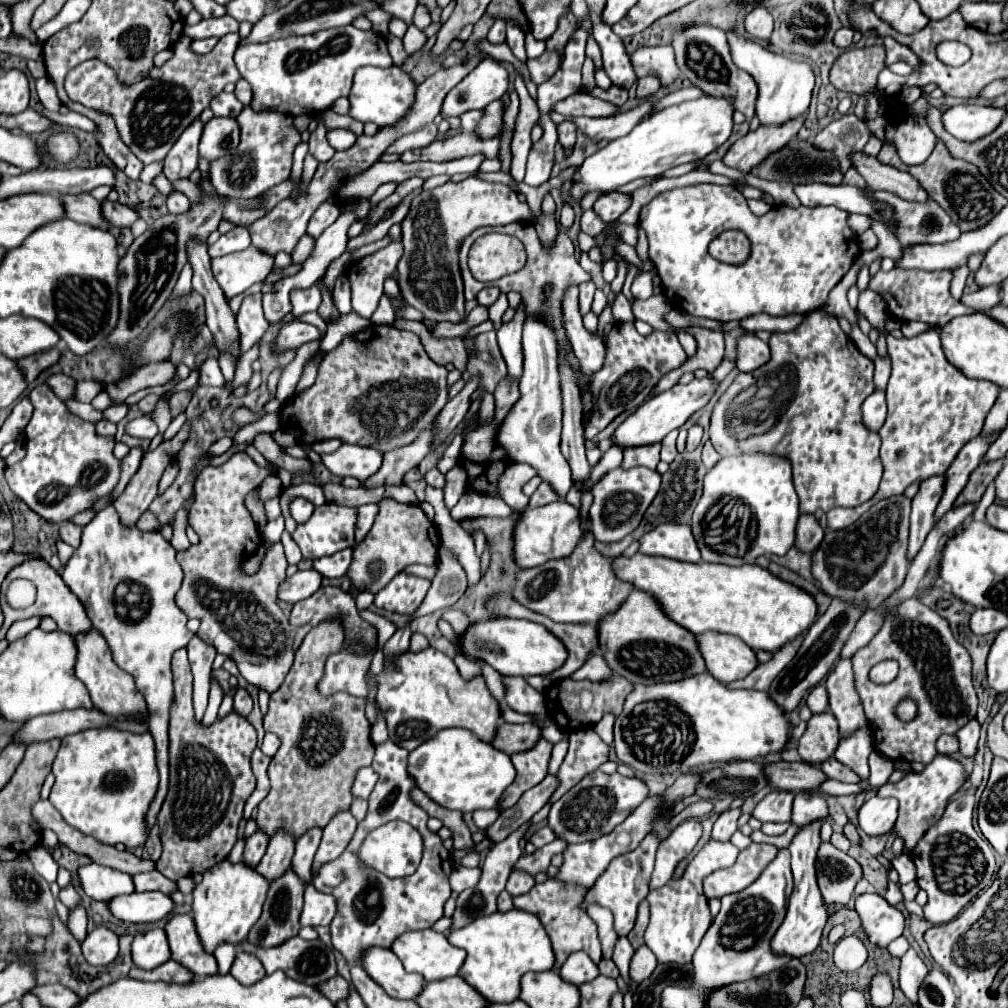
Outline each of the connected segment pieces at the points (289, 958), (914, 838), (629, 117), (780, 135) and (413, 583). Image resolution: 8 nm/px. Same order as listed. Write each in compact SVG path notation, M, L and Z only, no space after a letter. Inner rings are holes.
M296 936L280 944L280 948L270 948L268 952L256 952L256 948L248 948L248 942L242 942L242 948L260 958L266 974L282 970L290 978L312 986L338 976L334 954L320 940L304 942Z
M938 754L928 766L924 766L922 772L910 772L900 782L896 784L888 782L878 790L878 796L894 796L900 802L896 834L904 838L904 848L914 850L914 846L924 836L924 832L930 828L930 824L934 824L942 816L948 804L948 798L964 784L964 780L966 780L964 768L956 760L944 754Z
M640 100L638 106L634 106L628 112L618 112L616 116L606 116L606 118L588 118L588 117L565 117L554 111L550 111L551 120L557 124L565 119L571 119L578 128L584 130L584 134L590 140L596 142L610 142L614 138L622 138L628 132L632 132L632 128L636 124L640 124L648 114L652 114L654 106L658 100Z
M808 112L780 126L758 126L754 132L748 132L744 138L734 142L734 146L724 156L724 164L742 172L750 172L750 168L764 160L764 156L776 152L776 148L782 148L782 144L788 144L788 140L802 128L806 116Z
M402 572L388 584L388 588L376 594L374 606L388 612L412 614L418 608L420 600L424 598L424 592L428 592L430 585L431 581L426 578Z

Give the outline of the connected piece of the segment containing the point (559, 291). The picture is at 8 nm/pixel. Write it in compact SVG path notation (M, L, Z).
M508 224L508 226L494 226L494 232L502 232L502 234L510 234L510 236L518 236L518 240L524 244L528 260L526 266L514 274L508 274L500 280L488 282L500 288L501 292L508 293L510 291L520 292L524 294L524 302L528 308L528 314L532 312L544 312L544 308L552 308L552 324L556 324L556 340L558 344L566 344L568 340L564 336L564 328L560 324L560 296L564 294L564 288L568 288L568 284L580 284L584 280L588 280L590 276L580 268L580 264L574 258L574 244L572 240L564 234L558 232L558 236L554 238L552 246L544 246L534 230L532 224Z

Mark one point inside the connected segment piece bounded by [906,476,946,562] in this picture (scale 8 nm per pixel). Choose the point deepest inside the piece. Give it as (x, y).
(922, 518)

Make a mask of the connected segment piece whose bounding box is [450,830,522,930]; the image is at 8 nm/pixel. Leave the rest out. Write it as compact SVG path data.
M516 830L516 832L512 832L506 840L498 842L494 848L488 850L486 860L484 860L484 864L482 864L480 886L468 888L468 890L464 890L464 892L458 896L458 900L456 900L456 902L458 902L458 910L456 910L454 916L452 916L454 924L452 924L450 930L462 928L462 924L470 924L470 922L476 920L478 916L488 916L488 914L496 912L496 898L498 898L498 894L504 890L506 880L508 880L508 876L510 876L510 872L512 872L512 866L514 866L516 860L522 856L522 850L520 850L520 846L518 846L520 836L522 836L522 830Z

